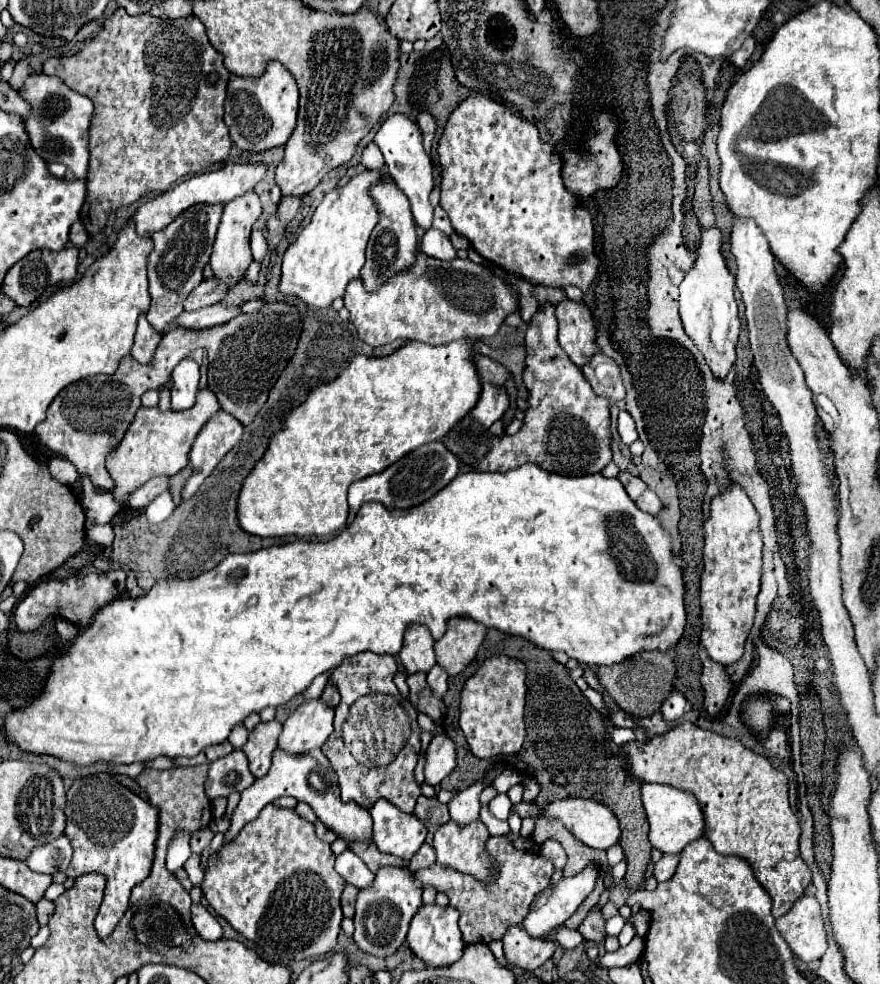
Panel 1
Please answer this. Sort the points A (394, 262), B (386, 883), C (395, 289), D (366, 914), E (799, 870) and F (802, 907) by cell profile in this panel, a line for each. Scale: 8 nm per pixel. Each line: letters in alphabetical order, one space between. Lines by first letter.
A
B D
C
E
F

